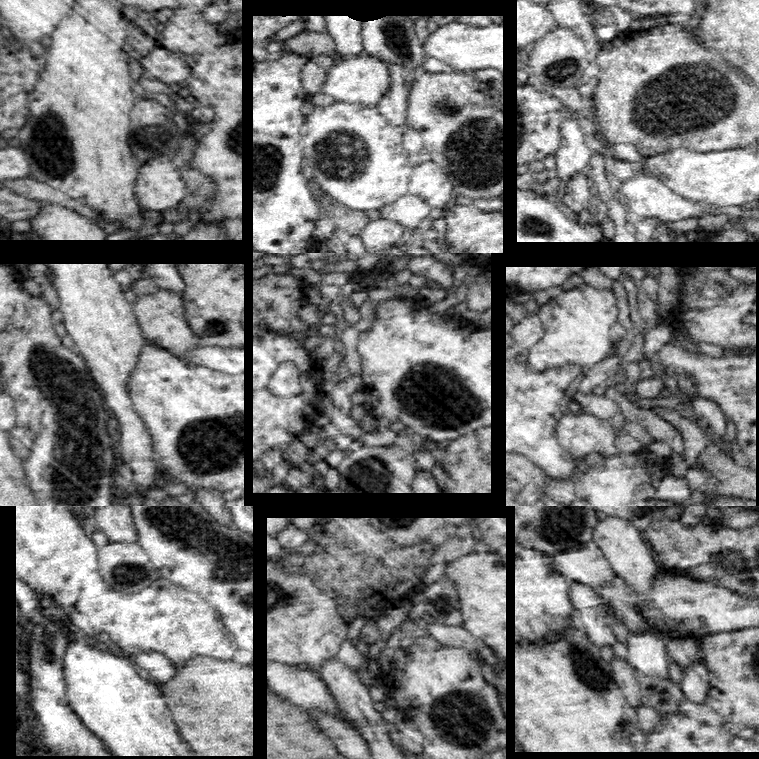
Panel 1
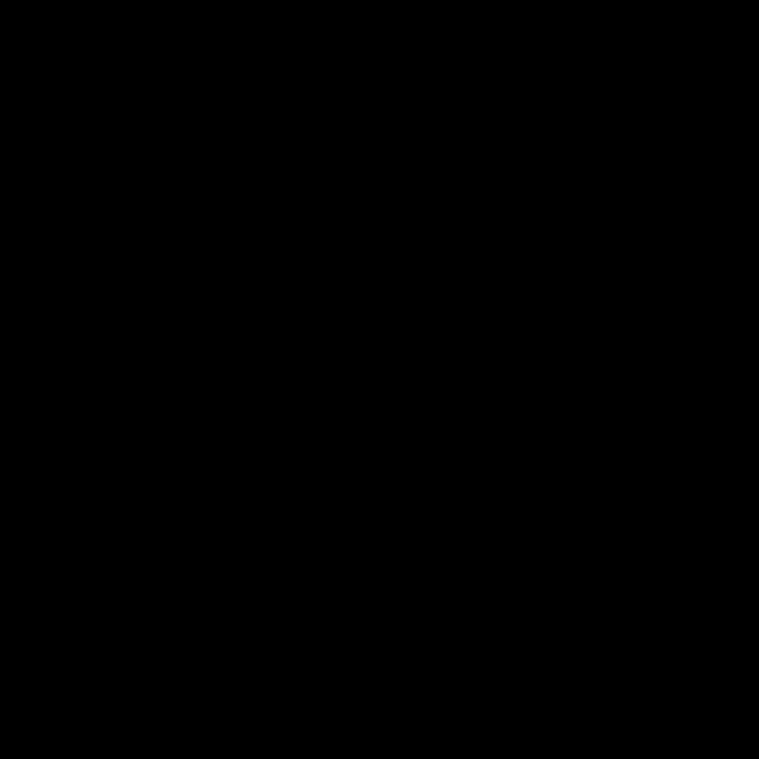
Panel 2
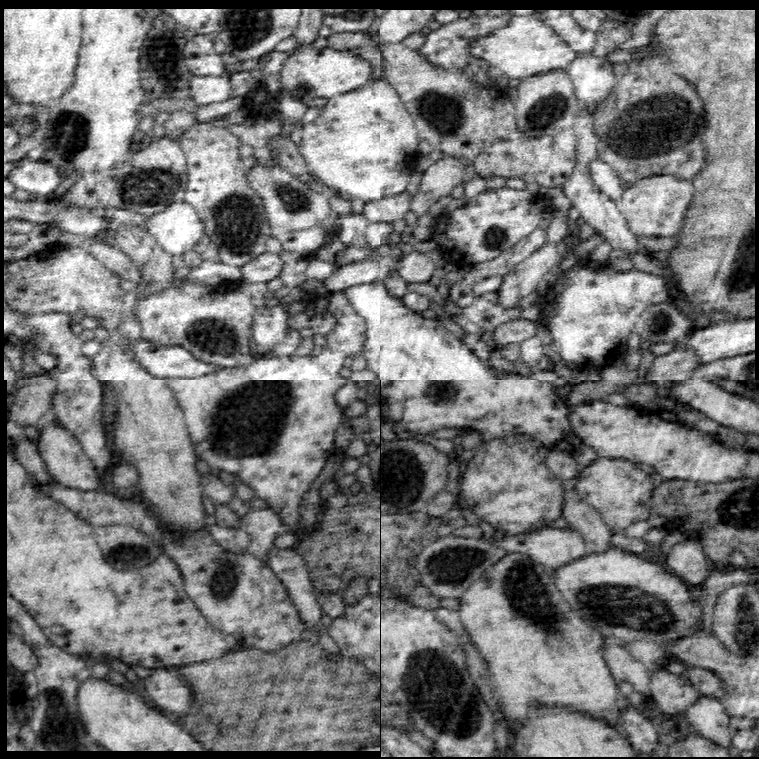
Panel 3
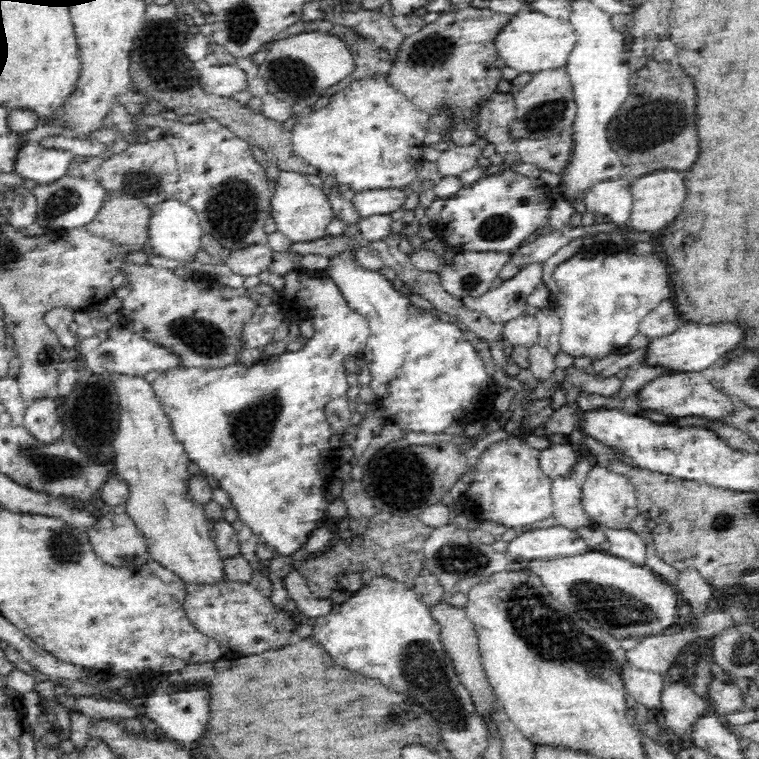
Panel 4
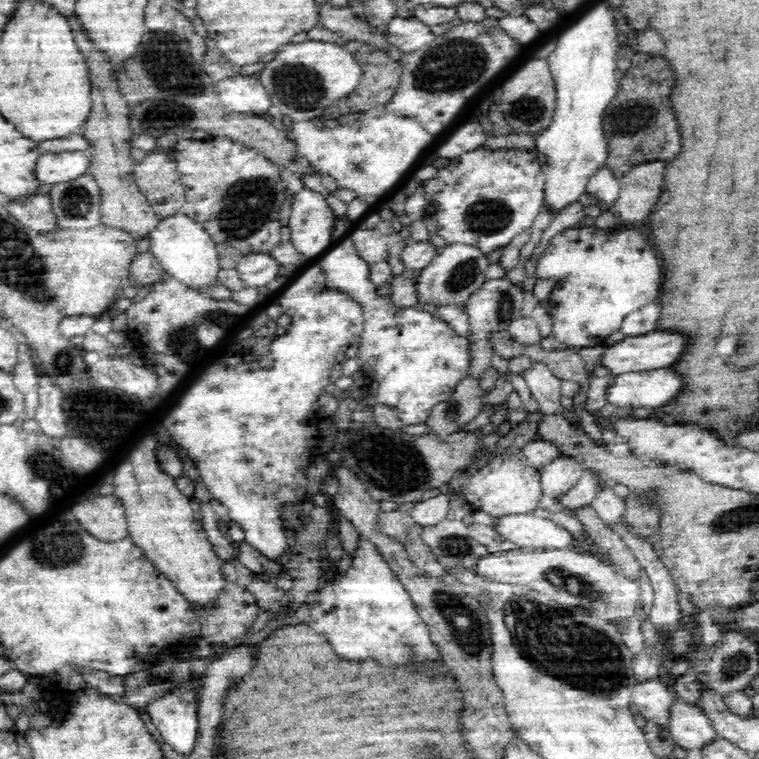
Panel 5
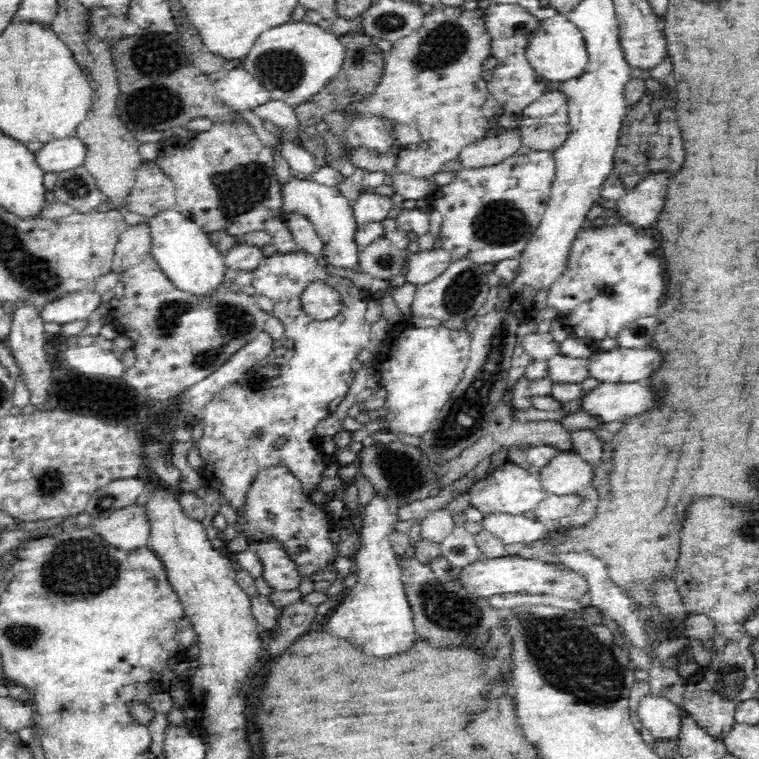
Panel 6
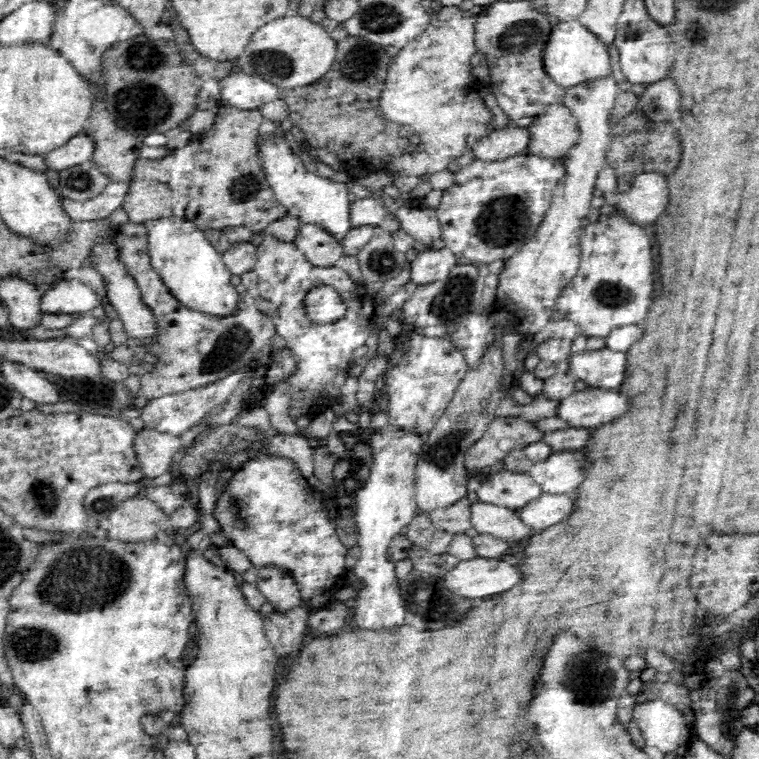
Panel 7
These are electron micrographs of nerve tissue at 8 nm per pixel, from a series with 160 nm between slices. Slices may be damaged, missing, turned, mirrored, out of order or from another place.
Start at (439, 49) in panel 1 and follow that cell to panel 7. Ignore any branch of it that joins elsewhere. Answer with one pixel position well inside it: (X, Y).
(571, 56)

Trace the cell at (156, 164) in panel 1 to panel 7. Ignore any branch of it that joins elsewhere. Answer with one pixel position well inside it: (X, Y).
(191, 269)

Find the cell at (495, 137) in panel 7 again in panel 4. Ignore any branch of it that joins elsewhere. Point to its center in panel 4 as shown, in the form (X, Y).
(458, 159)

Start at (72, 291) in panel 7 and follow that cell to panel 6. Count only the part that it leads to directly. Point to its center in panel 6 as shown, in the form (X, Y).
(78, 307)

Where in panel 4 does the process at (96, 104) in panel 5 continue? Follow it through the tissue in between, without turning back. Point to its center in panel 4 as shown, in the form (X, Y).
(124, 221)

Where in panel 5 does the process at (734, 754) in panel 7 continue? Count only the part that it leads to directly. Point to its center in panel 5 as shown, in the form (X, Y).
(752, 735)

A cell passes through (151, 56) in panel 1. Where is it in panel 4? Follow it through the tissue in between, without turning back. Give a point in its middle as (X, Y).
(222, 81)

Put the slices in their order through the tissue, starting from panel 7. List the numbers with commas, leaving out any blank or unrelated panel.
7, 6, 5, 4, 3, 1

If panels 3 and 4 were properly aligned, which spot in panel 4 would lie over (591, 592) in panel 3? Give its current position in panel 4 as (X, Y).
(590, 595)

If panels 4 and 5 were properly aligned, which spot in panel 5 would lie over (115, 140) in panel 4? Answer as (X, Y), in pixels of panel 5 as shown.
(123, 149)

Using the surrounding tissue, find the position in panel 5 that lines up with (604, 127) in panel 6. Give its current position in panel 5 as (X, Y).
(591, 113)

